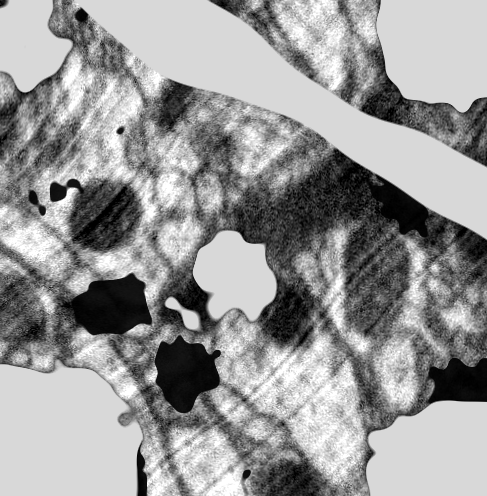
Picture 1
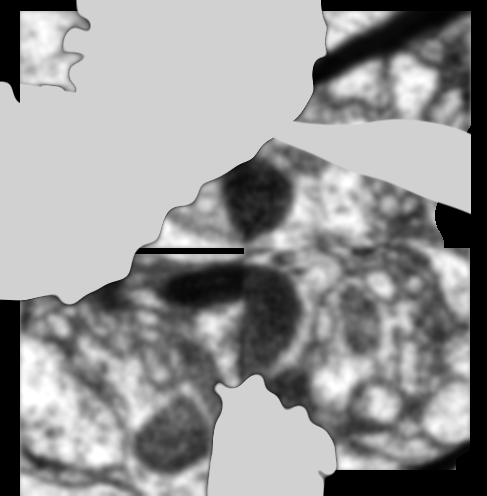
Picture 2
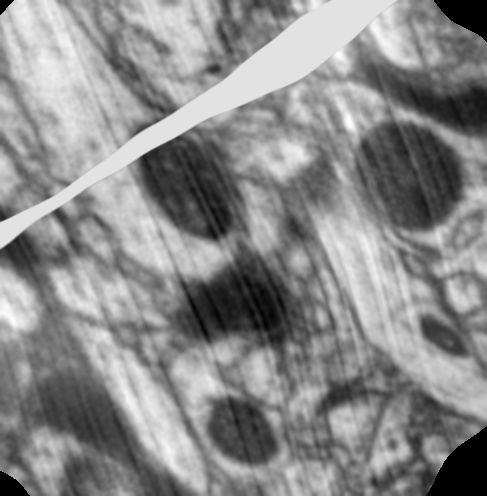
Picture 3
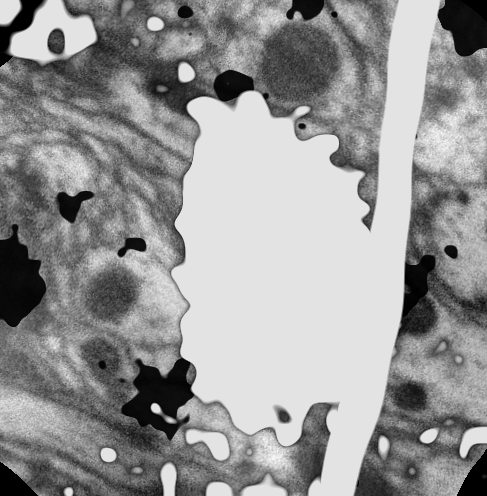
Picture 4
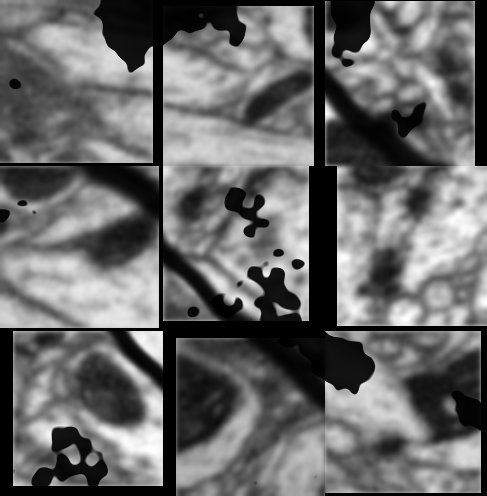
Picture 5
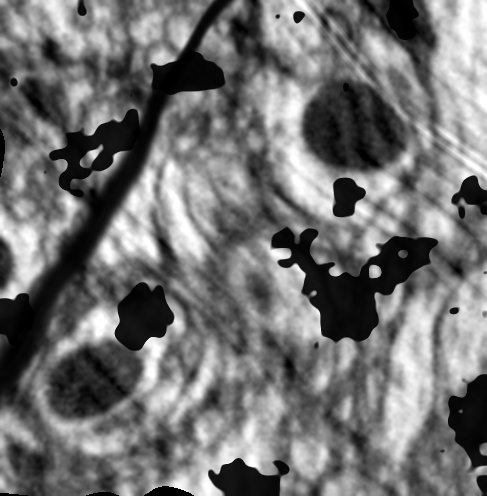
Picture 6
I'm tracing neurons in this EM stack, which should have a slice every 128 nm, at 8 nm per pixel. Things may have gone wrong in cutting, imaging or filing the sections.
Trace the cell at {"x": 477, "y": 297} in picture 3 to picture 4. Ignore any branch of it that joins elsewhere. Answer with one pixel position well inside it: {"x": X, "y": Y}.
{"x": 174, "y": 44}

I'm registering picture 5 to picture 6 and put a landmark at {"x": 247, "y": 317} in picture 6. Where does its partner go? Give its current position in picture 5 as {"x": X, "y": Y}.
{"x": 463, "y": 375}

